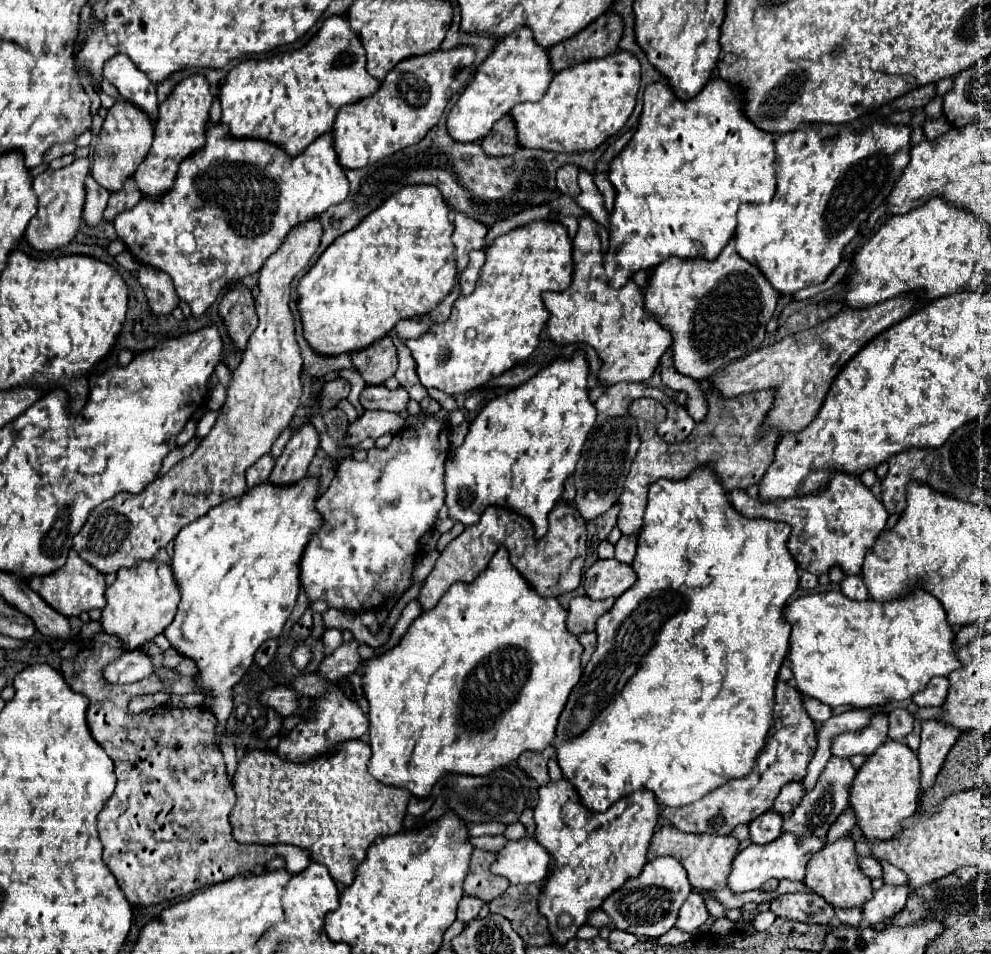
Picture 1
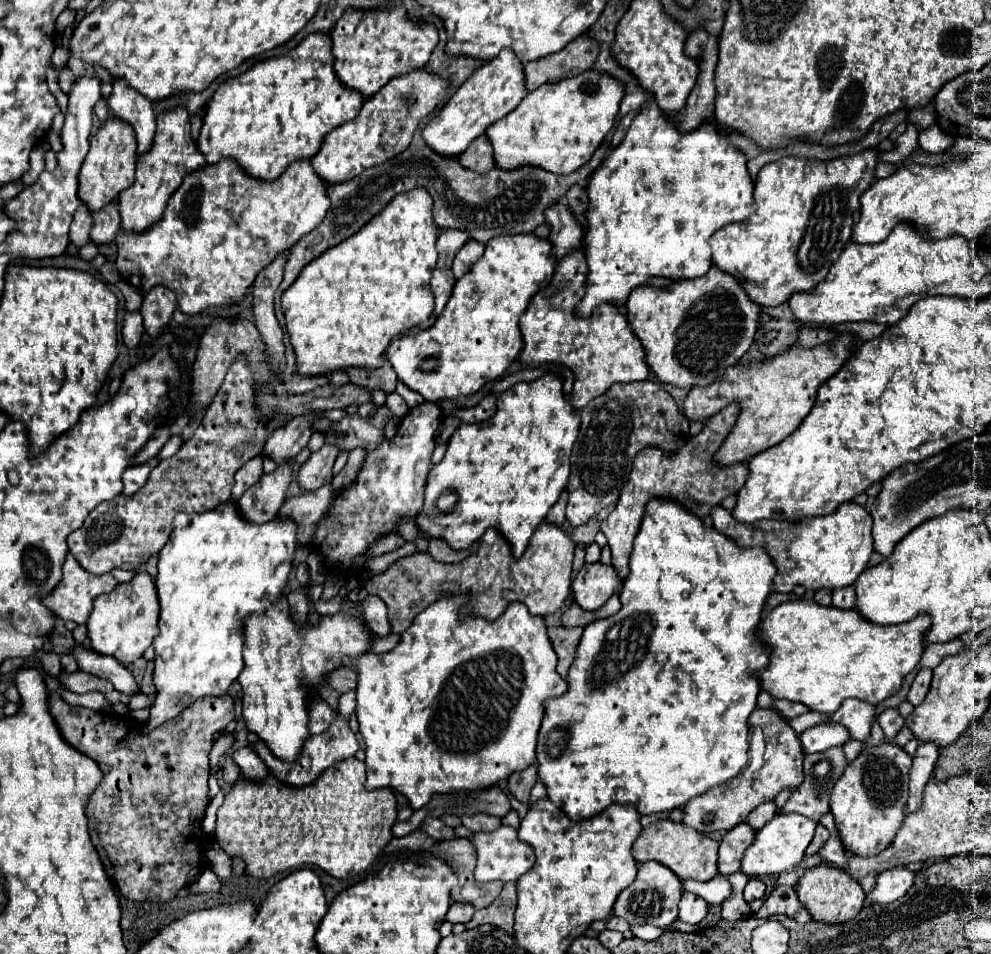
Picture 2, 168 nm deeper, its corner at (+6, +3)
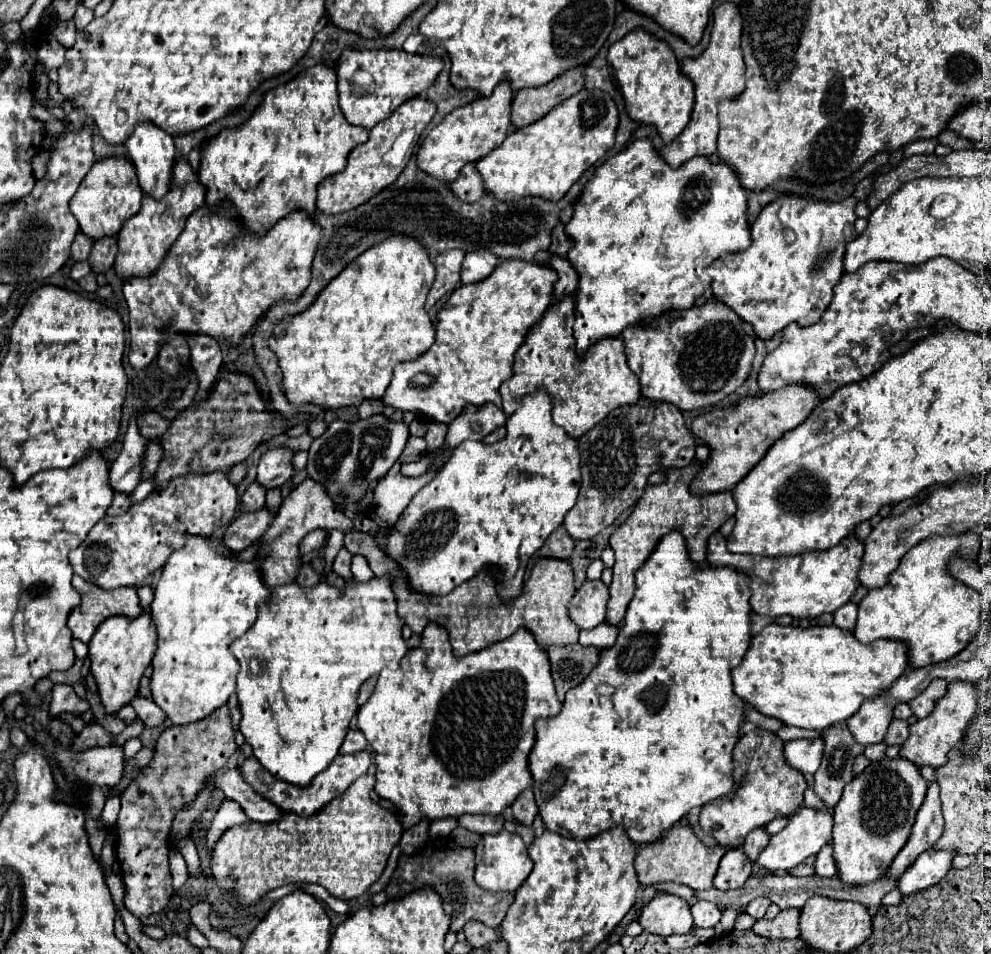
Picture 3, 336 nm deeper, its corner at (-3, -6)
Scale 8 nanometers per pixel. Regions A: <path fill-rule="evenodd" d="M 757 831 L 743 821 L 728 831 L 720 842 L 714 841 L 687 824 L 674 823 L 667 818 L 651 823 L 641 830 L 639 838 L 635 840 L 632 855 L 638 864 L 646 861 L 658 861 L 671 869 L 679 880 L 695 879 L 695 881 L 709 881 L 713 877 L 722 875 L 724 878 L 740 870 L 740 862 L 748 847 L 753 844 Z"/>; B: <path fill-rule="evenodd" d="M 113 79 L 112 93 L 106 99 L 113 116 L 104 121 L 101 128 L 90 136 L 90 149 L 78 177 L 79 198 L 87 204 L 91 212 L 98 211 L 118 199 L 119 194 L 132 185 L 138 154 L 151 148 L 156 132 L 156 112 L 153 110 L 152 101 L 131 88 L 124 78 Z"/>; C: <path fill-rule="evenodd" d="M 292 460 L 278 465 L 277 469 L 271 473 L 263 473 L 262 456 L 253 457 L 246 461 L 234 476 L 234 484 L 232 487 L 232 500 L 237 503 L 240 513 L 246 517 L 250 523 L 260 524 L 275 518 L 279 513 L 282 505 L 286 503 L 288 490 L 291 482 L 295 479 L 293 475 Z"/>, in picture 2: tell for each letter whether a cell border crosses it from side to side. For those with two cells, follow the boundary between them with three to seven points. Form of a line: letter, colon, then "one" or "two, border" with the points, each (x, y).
A: two, border (720, 842), (717, 849), (718, 874)
B: two, border (113, 115), (131, 126), (134, 131), (136, 151), (138, 153)
C: two, border (264, 474), (250, 487), (235, 501)

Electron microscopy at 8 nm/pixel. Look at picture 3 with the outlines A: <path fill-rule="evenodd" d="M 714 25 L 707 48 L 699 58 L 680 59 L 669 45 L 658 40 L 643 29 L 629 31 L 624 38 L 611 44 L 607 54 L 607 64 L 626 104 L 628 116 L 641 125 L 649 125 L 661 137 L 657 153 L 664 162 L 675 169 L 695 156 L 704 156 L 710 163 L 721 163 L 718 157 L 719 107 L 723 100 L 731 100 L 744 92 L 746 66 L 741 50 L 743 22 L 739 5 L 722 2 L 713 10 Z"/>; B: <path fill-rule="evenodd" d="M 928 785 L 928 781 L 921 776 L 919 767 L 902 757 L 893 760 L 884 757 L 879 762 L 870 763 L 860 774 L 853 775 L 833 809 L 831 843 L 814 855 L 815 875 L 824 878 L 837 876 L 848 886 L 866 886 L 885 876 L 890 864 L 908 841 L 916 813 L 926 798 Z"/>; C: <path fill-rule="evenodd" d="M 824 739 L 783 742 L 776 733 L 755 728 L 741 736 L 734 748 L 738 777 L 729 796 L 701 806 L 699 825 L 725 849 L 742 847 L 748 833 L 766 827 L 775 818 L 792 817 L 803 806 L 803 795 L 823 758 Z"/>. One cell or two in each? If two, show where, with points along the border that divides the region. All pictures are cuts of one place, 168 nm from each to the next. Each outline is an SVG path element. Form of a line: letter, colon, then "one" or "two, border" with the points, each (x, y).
A: two, border (680, 60), (679, 69), (693, 86), (693, 106), (681, 132), (670, 142), (661, 142)
B: two, border (831, 842), (832, 856), (837, 875)
C: two, border (783, 742), (782, 753), (784, 760), (797, 769), (807, 782)

